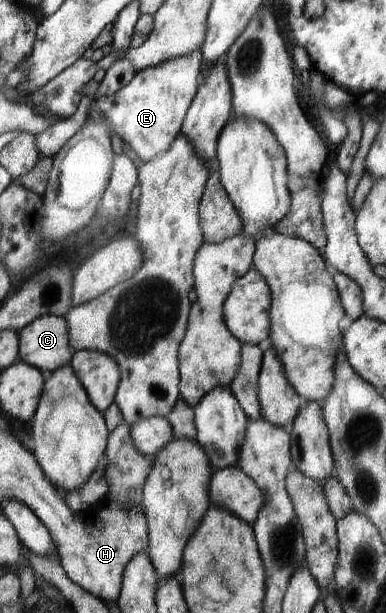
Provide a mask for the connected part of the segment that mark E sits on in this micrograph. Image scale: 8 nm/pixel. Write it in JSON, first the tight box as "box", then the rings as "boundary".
{"box":[95,50,204,162],"boundary":[[[201,50],[181,55],[157,67],[136,71],[129,84],[115,94],[104,95],[95,100],[95,106],[111,120],[111,132],[127,142],[143,162],[162,155],[182,132],[187,111],[201,85],[204,58]]]}

